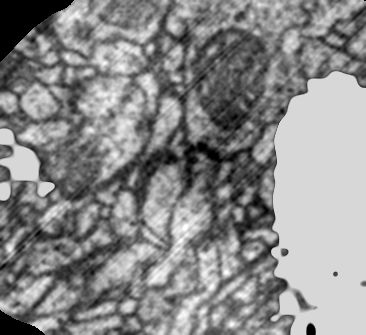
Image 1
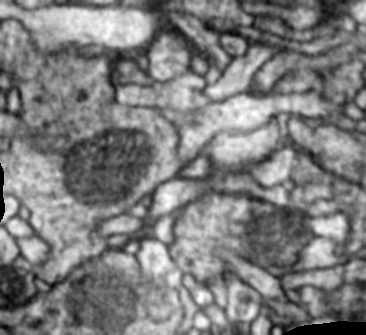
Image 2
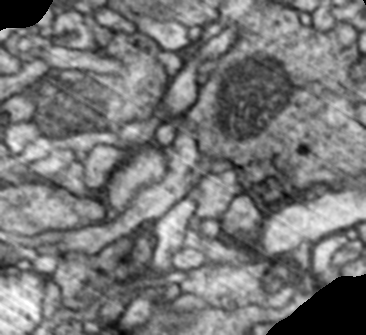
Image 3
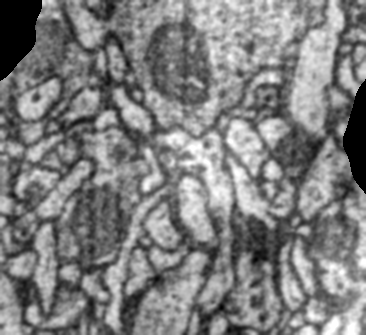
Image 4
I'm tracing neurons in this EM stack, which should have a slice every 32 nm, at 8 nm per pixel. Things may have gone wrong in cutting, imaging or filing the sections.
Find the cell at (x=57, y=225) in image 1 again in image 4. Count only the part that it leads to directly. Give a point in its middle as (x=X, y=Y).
(x=90, y=284)

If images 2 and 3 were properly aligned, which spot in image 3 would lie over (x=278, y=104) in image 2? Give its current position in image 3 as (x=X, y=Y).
(x=122, y=224)

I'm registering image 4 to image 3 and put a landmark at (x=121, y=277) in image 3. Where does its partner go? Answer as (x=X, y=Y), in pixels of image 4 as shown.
(x=268, y=268)

